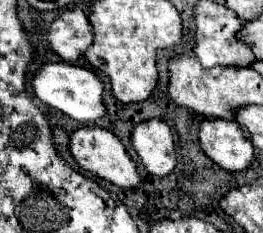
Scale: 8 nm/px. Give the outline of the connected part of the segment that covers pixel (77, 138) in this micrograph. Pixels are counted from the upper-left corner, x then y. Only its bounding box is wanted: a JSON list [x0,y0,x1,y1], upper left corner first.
[69,126,139,188]

